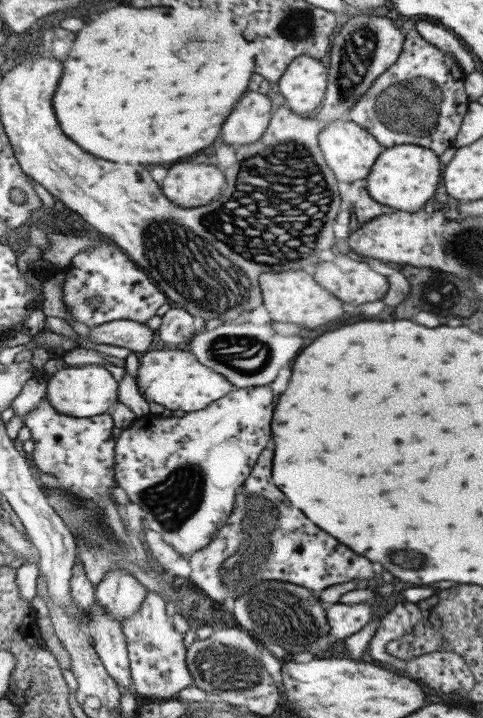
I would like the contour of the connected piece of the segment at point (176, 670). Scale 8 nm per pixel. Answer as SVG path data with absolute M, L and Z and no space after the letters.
M149 591L141 610L121 622L126 634L129 659L131 659L134 688L140 698L173 700L173 698L180 698L181 690L194 685L193 675L187 667L188 645L185 645L185 642L188 637L175 630L174 623L170 622L167 616L165 603L166 598L163 595Z

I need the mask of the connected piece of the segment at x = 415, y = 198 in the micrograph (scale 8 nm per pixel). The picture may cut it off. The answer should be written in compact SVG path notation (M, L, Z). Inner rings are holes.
M395 144L393 148L385 148L375 163L373 173L364 185L377 202L405 212L421 210L437 194L435 190L444 178L444 166L436 151L417 144Z

